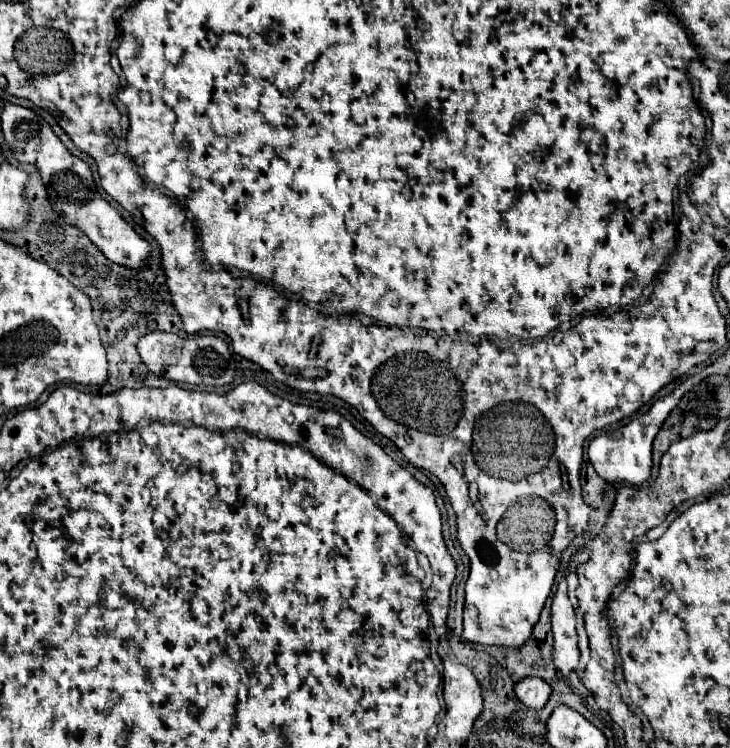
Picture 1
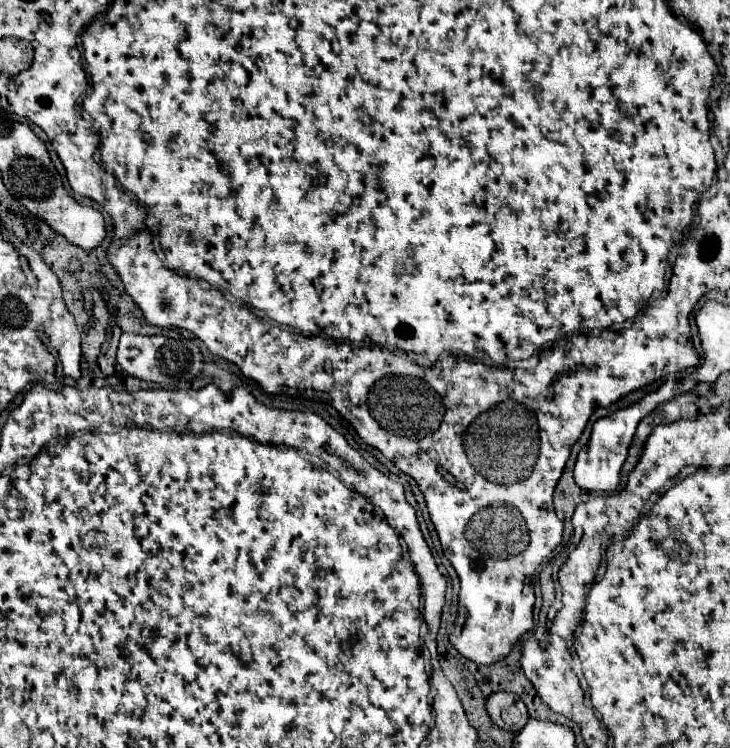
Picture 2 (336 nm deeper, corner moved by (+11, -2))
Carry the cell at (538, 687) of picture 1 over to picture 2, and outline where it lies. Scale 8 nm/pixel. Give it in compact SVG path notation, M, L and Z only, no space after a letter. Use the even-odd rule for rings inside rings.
M494 692L486 700L486 710L492 722L502 730L518 732L528 722L528 712L524 702L512 692Z

